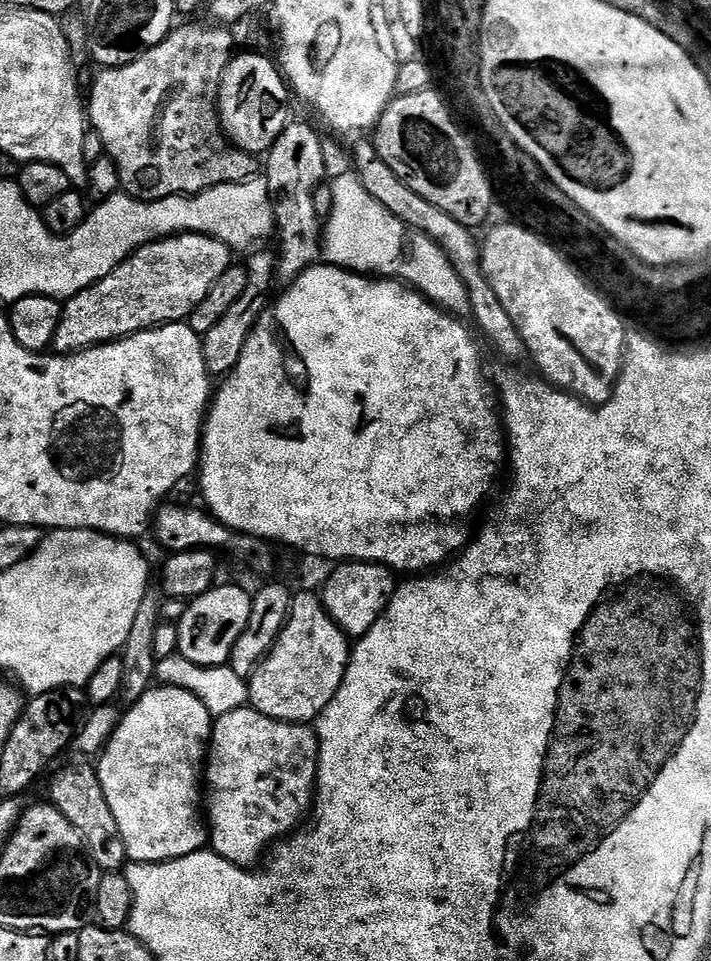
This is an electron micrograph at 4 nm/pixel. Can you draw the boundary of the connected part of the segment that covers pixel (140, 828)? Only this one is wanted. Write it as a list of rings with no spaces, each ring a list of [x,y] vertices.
[[[153,686],[148,689],[146,694],[142,694],[142,698],[138,698],[138,702],[131,705],[121,715],[120,725],[114,730],[114,734],[108,739],[108,744],[104,747],[104,751],[99,753],[98,771],[100,773],[100,781],[102,782],[102,794],[106,794],[106,802],[110,802],[110,811],[114,814],[114,822],[118,822],[118,830],[122,834],[122,842],[126,846],[126,854],[128,860],[137,865],[142,864],[160,864],[164,860],[177,860],[183,856],[190,855],[191,852],[199,852],[205,847],[204,836],[206,837],[206,824],[203,819],[200,820],[196,815],[202,812],[202,773],[206,767],[206,757],[208,755],[208,746],[212,739],[212,726],[214,717],[206,710],[206,706],[202,706],[202,702],[198,702],[198,698],[194,698],[194,694],[190,694],[181,688],[170,688],[167,686]]]

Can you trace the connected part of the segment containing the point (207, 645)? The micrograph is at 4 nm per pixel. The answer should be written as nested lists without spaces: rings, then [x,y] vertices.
[[[222,584],[191,601],[178,622],[179,655],[198,666],[227,665],[234,642],[242,638],[242,630],[246,630],[246,622],[250,622],[250,592],[236,584]]]

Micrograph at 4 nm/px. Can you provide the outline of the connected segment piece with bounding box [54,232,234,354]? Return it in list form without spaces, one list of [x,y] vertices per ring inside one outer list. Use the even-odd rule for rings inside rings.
[[[181,232],[174,236],[165,236],[153,244],[147,244],[132,253],[117,268],[97,284],[91,284],[77,296],[67,297],[63,301],[58,330],[54,341],[57,353],[71,354],[92,348],[95,344],[109,344],[111,340],[121,340],[123,336],[133,336],[136,332],[145,332],[147,328],[159,328],[162,324],[175,324],[187,321],[189,314],[206,298],[210,286],[222,278],[228,268],[233,267],[233,249],[212,236],[203,236],[197,232]]]

